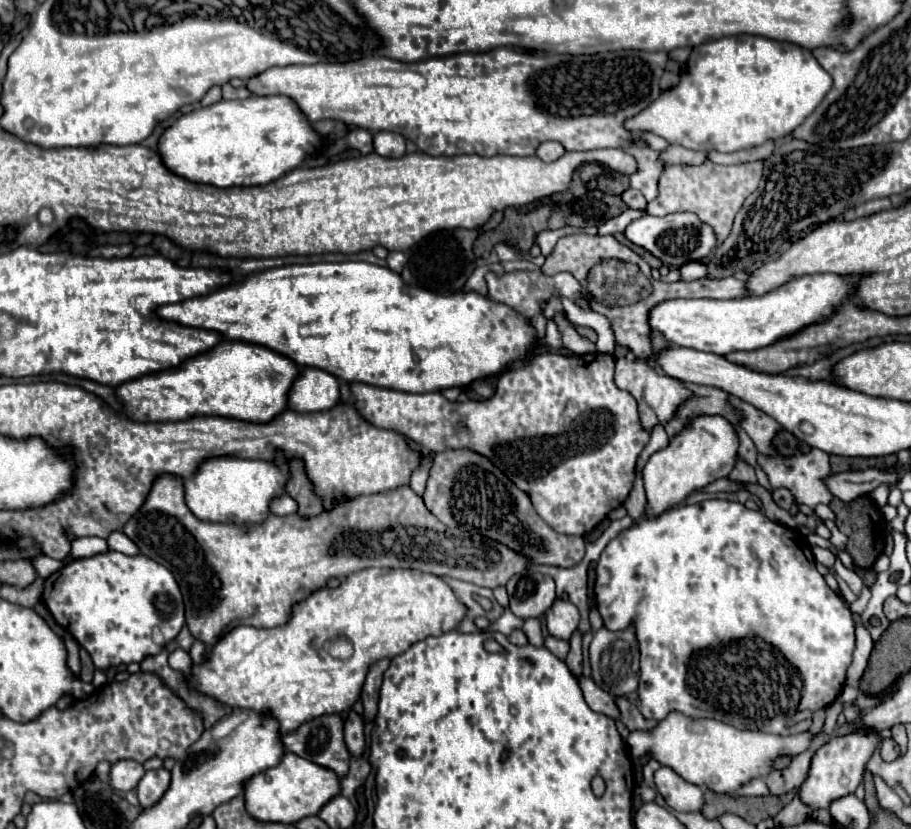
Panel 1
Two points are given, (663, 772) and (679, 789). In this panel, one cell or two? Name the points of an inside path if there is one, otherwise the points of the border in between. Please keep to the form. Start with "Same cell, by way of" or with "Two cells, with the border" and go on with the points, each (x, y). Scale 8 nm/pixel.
Same cell, by way of (681, 787)

